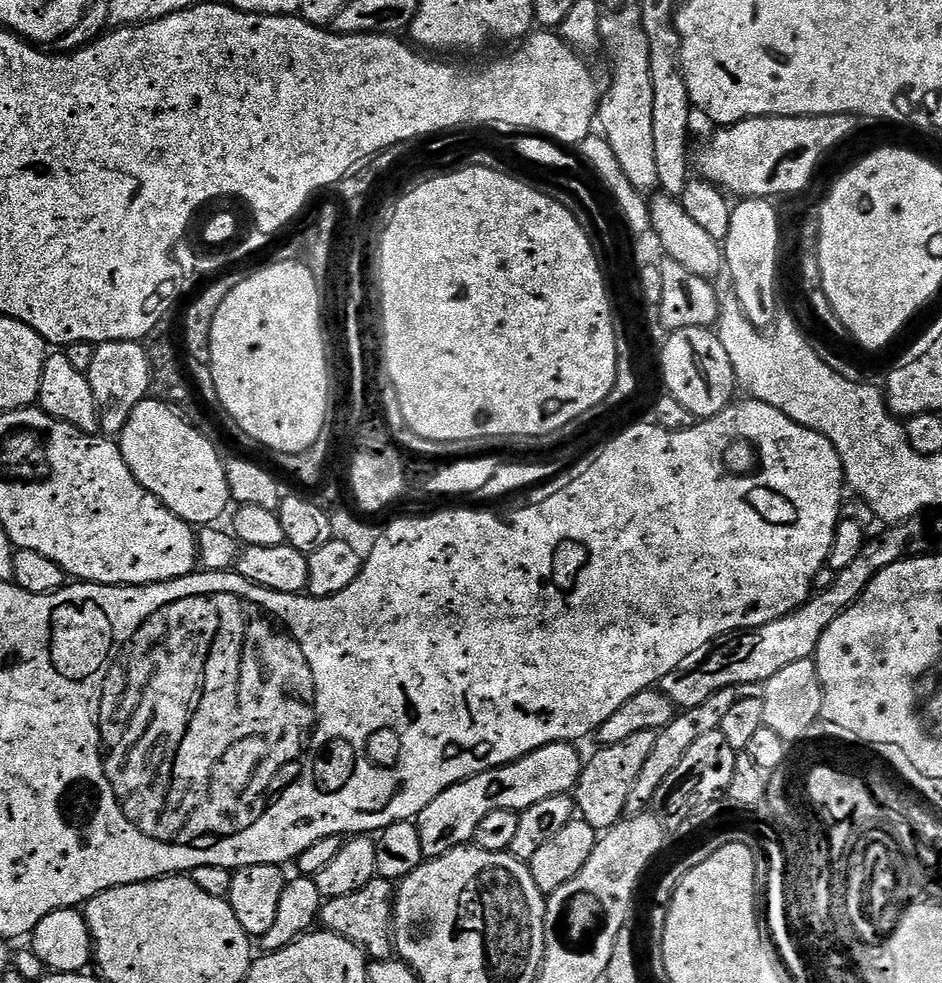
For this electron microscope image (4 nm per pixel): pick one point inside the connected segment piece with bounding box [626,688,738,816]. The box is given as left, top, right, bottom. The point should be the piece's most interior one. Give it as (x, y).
(672, 741)

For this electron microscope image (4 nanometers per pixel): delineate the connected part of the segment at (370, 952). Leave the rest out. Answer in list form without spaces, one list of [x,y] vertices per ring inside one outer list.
[[[379,878],[366,882],[362,890],[354,894],[342,894],[342,898],[325,899],[320,905],[318,924],[323,931],[337,932],[350,942],[354,942],[372,960],[387,960],[393,955],[392,905],[394,903],[394,884],[391,880]]]

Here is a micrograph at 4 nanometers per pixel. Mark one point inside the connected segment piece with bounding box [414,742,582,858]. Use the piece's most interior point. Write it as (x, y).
(451, 821)

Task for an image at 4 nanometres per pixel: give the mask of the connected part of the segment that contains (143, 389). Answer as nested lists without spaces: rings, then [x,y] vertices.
[[[119,340],[109,344],[97,344],[94,362],[87,374],[90,390],[94,390],[94,402],[100,408],[100,432],[109,438],[119,437],[130,414],[146,399],[152,387],[152,367],[148,365],[148,356],[144,352],[143,343],[134,340]]]

